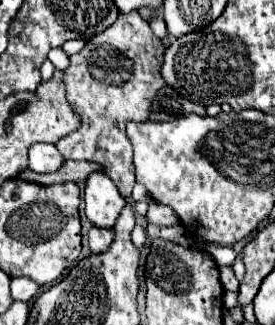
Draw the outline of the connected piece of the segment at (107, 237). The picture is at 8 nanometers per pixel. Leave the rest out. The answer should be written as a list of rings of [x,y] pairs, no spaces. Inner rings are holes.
[[[91,226],[91,230],[89,230],[89,250],[91,250],[91,254],[105,252],[111,242],[113,242],[113,232],[111,230]]]

